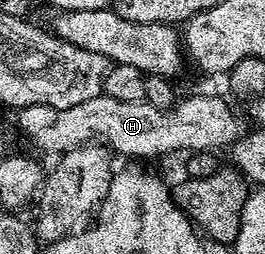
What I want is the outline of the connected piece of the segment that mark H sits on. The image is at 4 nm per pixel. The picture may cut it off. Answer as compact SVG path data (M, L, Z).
M198 93L195 97L179 100L170 109L157 109L146 100L136 103L124 103L120 99L108 96L93 97L84 103L76 103L76 107L44 107L43 105L28 105L17 110L18 125L22 133L42 153L61 155L70 149L77 149L97 139L109 147L115 154L123 153L126 157L158 157L161 153L170 153L173 149L185 151L219 151L241 139L244 126L240 118L234 114L234 109L222 97L209 97L206 93Z

